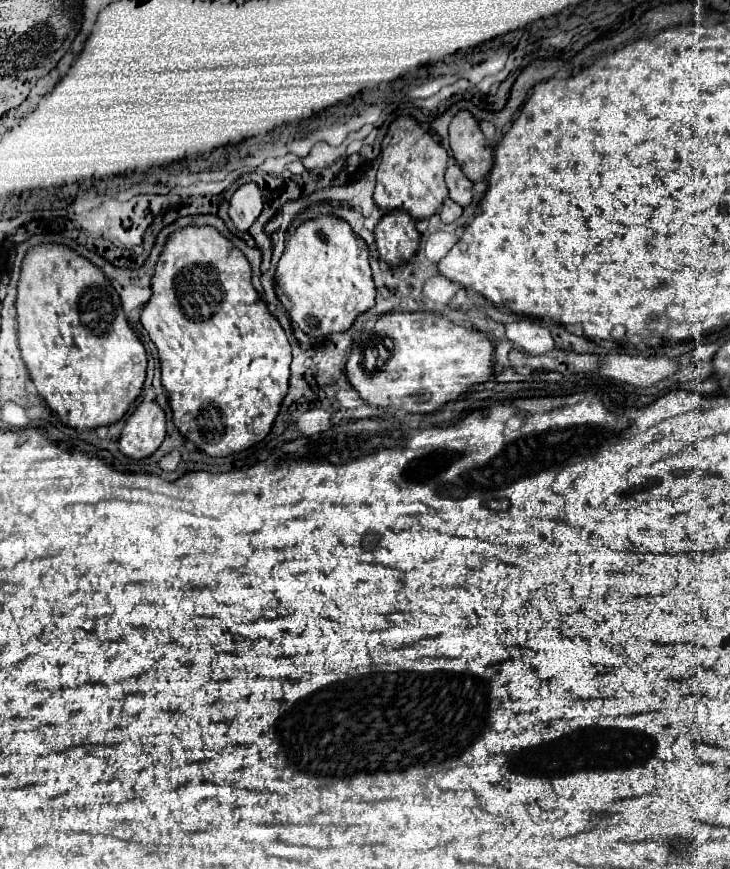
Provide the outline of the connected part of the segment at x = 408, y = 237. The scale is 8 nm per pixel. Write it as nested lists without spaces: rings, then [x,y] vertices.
[[[393,210],[381,218],[375,228],[375,242],[379,256],[389,266],[407,264],[415,256],[419,246],[419,232],[415,230],[415,220],[403,212]]]

